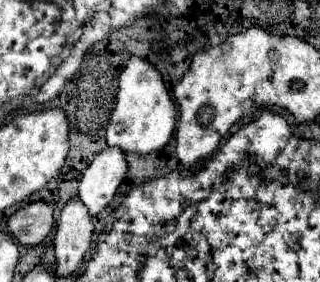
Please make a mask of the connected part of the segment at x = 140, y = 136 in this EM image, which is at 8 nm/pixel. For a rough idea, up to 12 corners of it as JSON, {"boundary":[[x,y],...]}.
{"boundary":[[133,56],[119,76],[107,144],[139,156],[165,148],[175,106]]}

